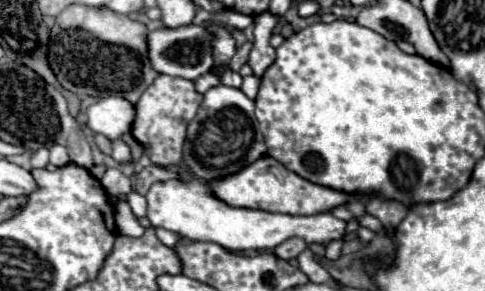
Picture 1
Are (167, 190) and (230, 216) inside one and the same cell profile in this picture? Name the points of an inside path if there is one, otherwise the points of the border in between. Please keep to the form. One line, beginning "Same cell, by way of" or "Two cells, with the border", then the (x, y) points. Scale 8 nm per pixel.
Same cell, by way of (207, 215)

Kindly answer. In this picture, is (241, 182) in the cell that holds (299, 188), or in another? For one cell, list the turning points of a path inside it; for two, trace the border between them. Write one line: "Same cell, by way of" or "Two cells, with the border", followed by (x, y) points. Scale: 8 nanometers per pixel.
Same cell, by way of (258, 196)

